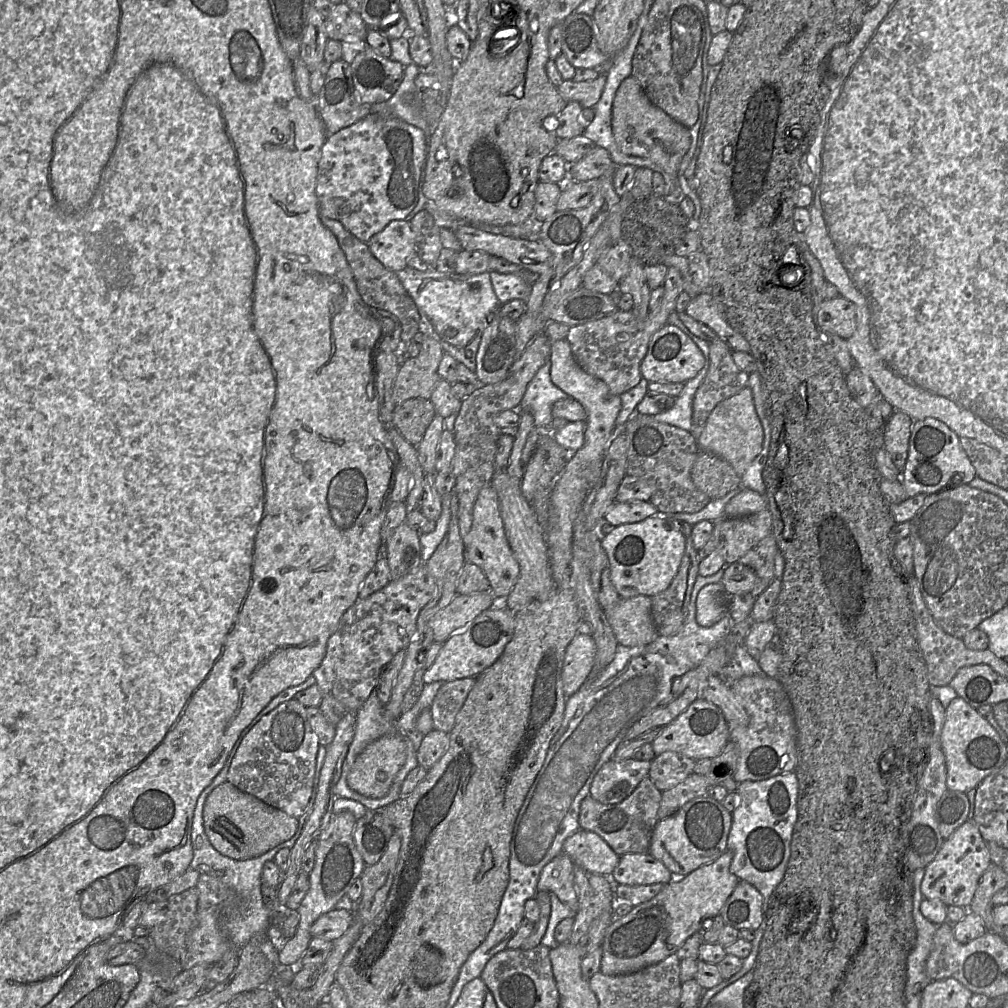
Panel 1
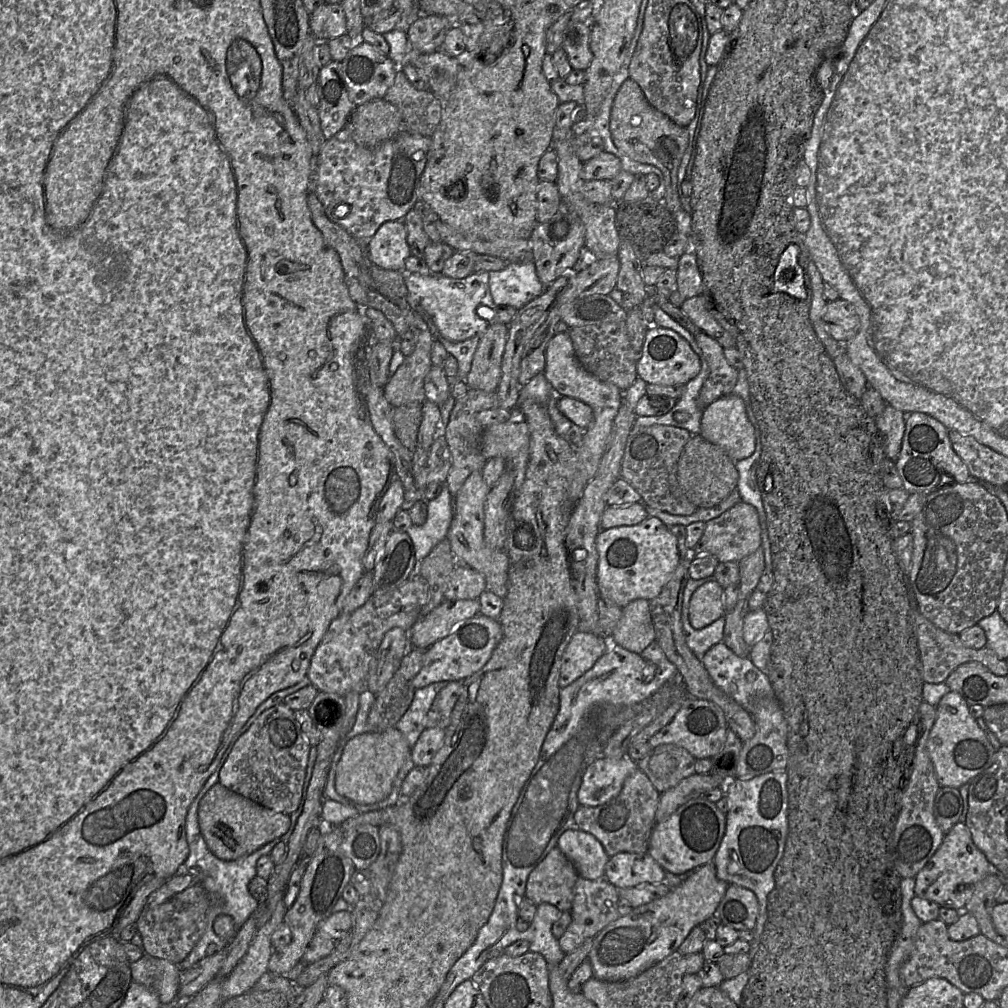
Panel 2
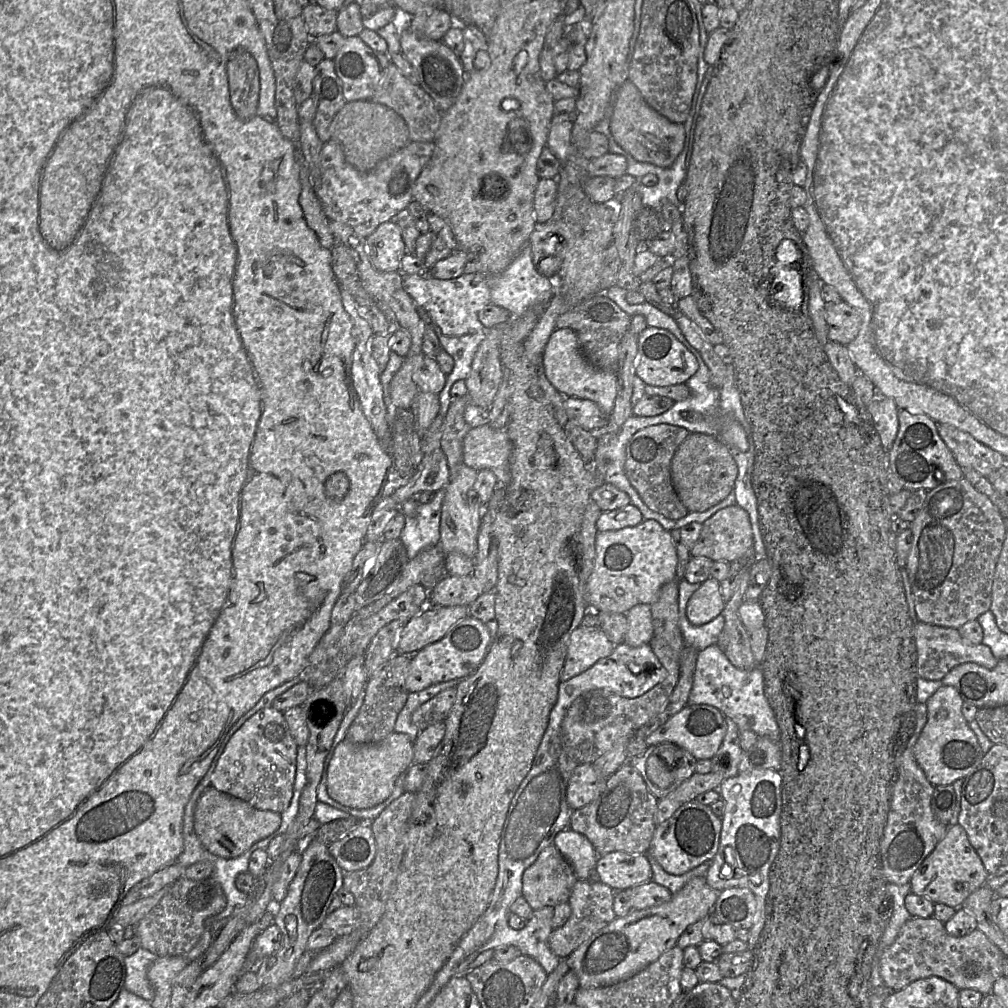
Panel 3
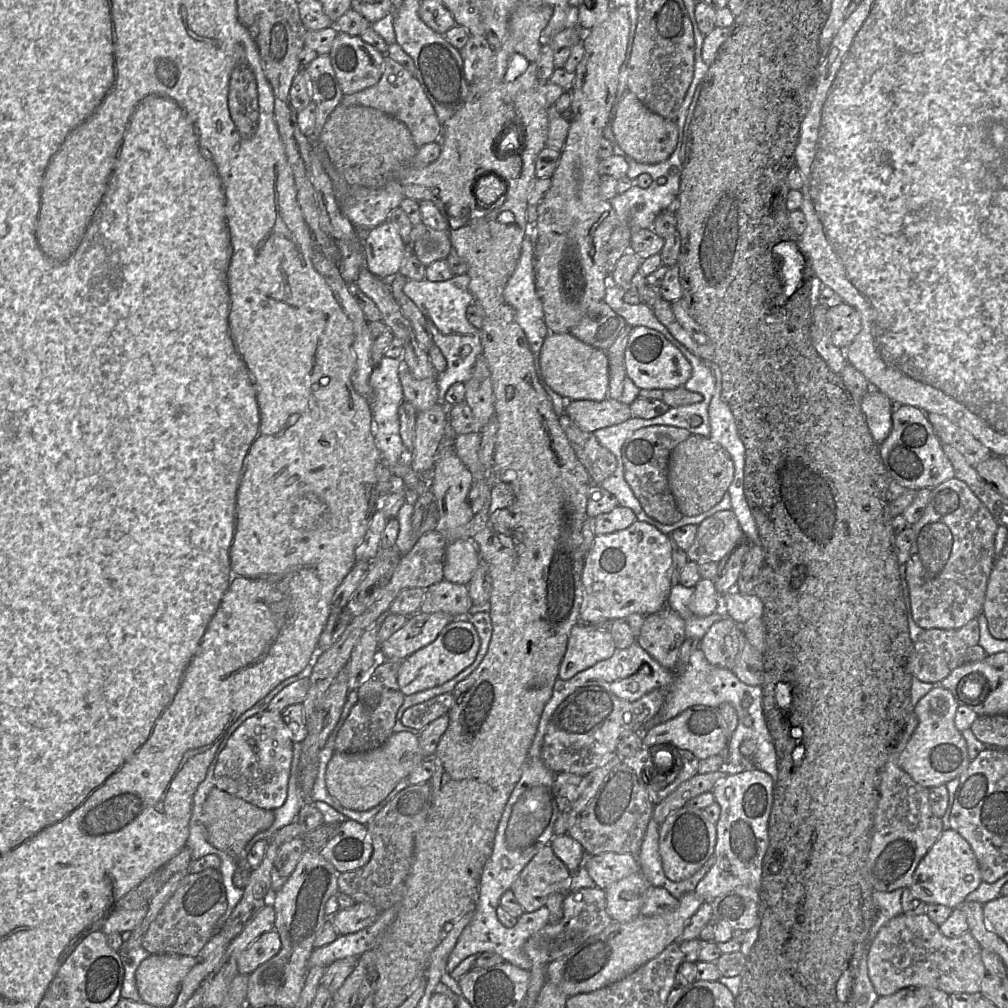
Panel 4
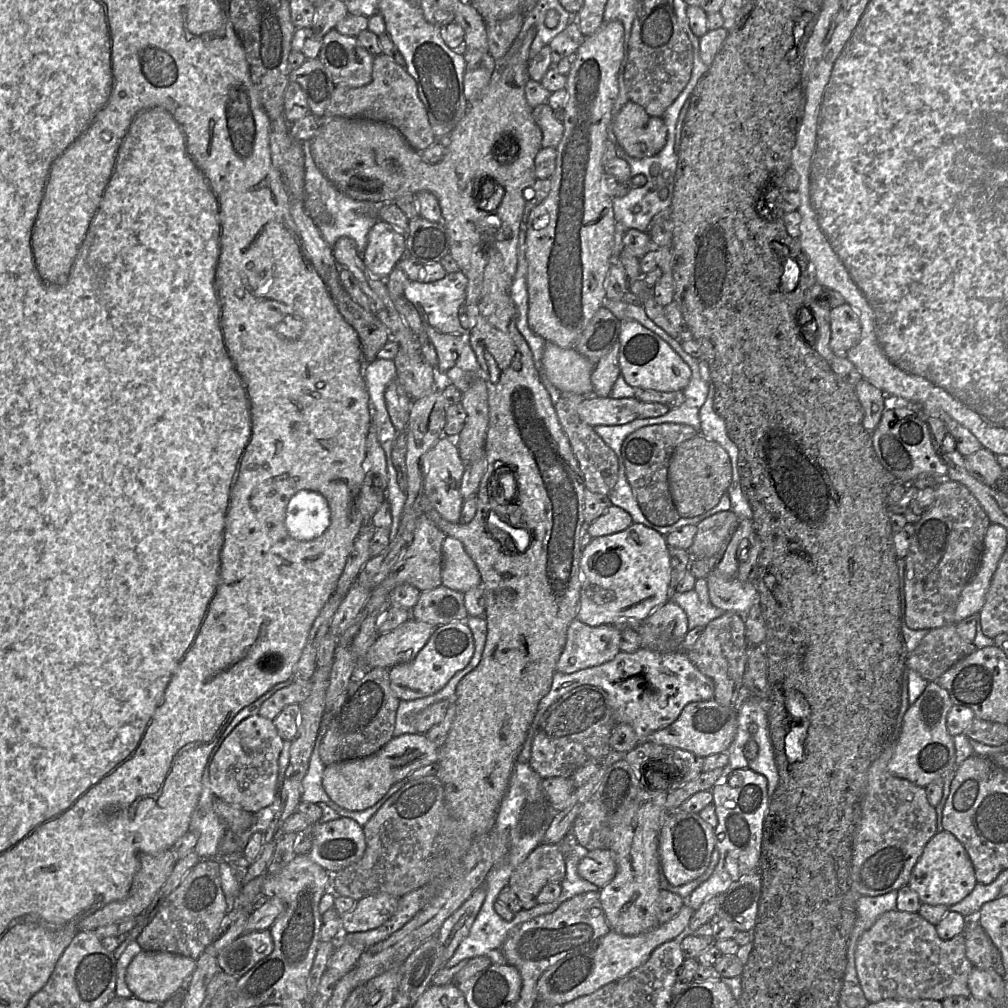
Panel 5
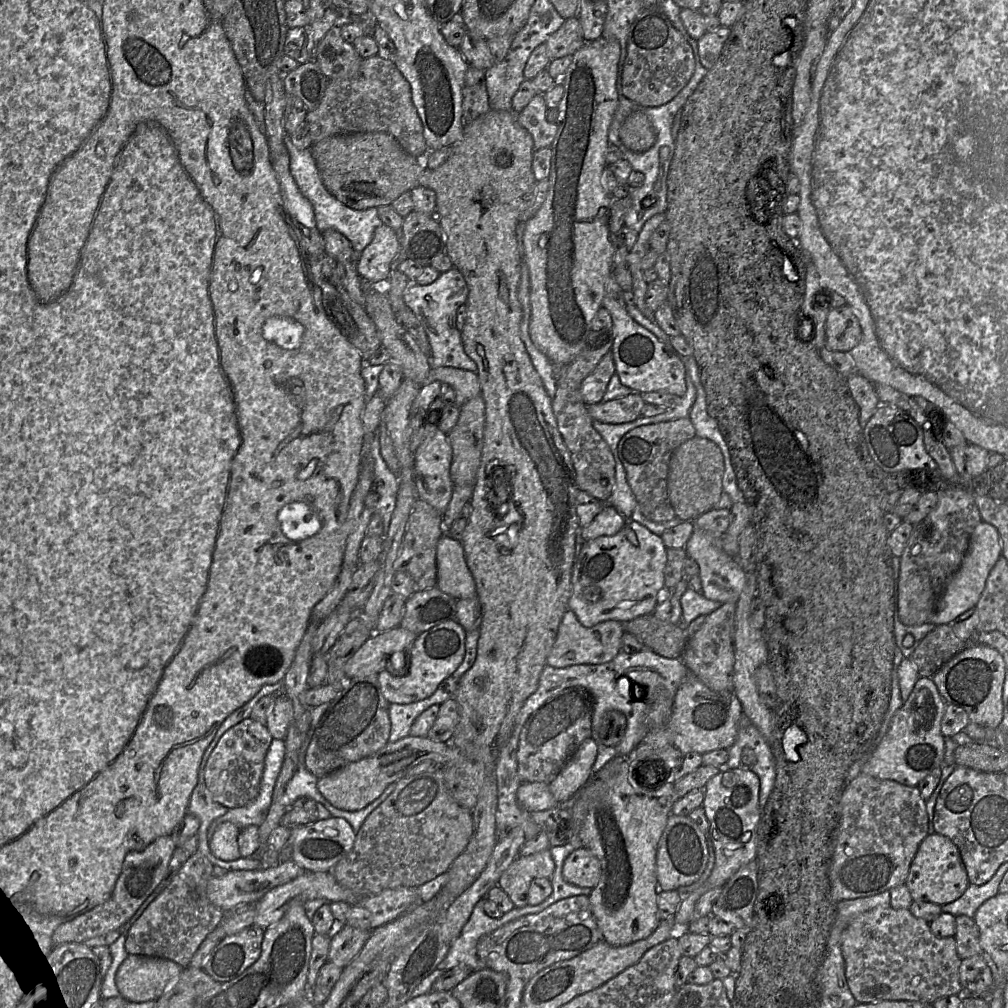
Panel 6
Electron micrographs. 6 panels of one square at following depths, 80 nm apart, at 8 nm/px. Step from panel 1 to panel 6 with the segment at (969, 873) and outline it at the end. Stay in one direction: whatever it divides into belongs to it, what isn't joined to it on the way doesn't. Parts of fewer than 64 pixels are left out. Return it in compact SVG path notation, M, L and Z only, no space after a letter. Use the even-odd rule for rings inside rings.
M941 834L927 835L912 860L905 884L913 900L942 906L959 898L967 889L969 880L957 846Z

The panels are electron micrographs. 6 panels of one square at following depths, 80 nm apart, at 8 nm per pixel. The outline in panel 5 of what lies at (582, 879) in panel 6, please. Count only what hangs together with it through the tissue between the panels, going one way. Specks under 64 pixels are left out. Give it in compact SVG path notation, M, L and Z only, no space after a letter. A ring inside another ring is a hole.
M591 850L580 859L577 871L582 879L601 889L615 877L616 863L609 850Z

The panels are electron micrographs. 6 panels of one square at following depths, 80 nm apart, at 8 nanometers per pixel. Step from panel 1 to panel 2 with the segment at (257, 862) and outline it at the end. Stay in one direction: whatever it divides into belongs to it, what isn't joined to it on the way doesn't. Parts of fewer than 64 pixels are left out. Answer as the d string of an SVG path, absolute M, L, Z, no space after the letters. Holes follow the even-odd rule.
M221 763L216 768L215 772L208 778L188 809L185 830L189 846L189 854L181 871L193 873L195 870L198 870L195 871L195 873L203 874L203 881L201 882L201 885L212 894L212 906L206 913L206 925L211 925L211 928L213 929L213 923L216 917L224 914L233 918L236 931L238 931L249 916L257 909L260 903L250 894L248 889L249 882L257 876L257 861L263 855L270 855L271 850L280 841L280 839L276 838L255 852L230 861L218 858L209 850L199 828L198 806L205 793L218 782L220 767Z

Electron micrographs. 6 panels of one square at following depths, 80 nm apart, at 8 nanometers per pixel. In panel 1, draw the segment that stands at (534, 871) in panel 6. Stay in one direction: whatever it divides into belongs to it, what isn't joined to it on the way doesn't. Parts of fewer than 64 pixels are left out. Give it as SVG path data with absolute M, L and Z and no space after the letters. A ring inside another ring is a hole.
M565 854L554 857L541 871L537 891L555 894L573 912L577 912L579 901L574 883L574 863Z

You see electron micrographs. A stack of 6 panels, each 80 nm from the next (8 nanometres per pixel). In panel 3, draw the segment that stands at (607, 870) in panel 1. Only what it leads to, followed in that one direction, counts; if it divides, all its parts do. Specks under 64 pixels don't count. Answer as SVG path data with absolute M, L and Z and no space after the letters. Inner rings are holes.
M567 828L555 836L553 845L569 862L578 880L590 880L590 875L595 874L600 856L584 835Z

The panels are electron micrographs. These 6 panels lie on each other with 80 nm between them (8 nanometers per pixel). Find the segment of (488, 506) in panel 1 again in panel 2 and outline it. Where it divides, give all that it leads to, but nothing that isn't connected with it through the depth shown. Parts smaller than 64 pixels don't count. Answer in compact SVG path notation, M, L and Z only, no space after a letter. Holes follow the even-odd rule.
M475 471L469 475L456 495L452 497L453 517L446 539L459 563L478 571L485 577L487 589L503 598L507 590L509 556L505 550L490 548L484 540L484 504L490 489L483 480L481 472Z

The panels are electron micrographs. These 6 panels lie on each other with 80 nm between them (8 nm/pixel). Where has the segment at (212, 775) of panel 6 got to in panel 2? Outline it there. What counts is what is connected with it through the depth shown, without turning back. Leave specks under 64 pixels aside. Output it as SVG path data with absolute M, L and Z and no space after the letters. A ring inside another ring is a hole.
M279 703L263 711L237 738L220 767L218 783L265 808L289 815L302 801L310 748L295 711Z

